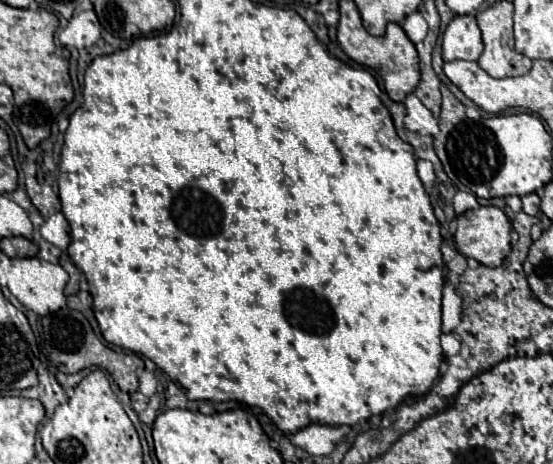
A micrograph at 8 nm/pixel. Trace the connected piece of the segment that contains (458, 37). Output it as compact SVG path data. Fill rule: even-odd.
M454 16L444 32L442 56L446 62L478 60L482 56L482 34L474 16Z

